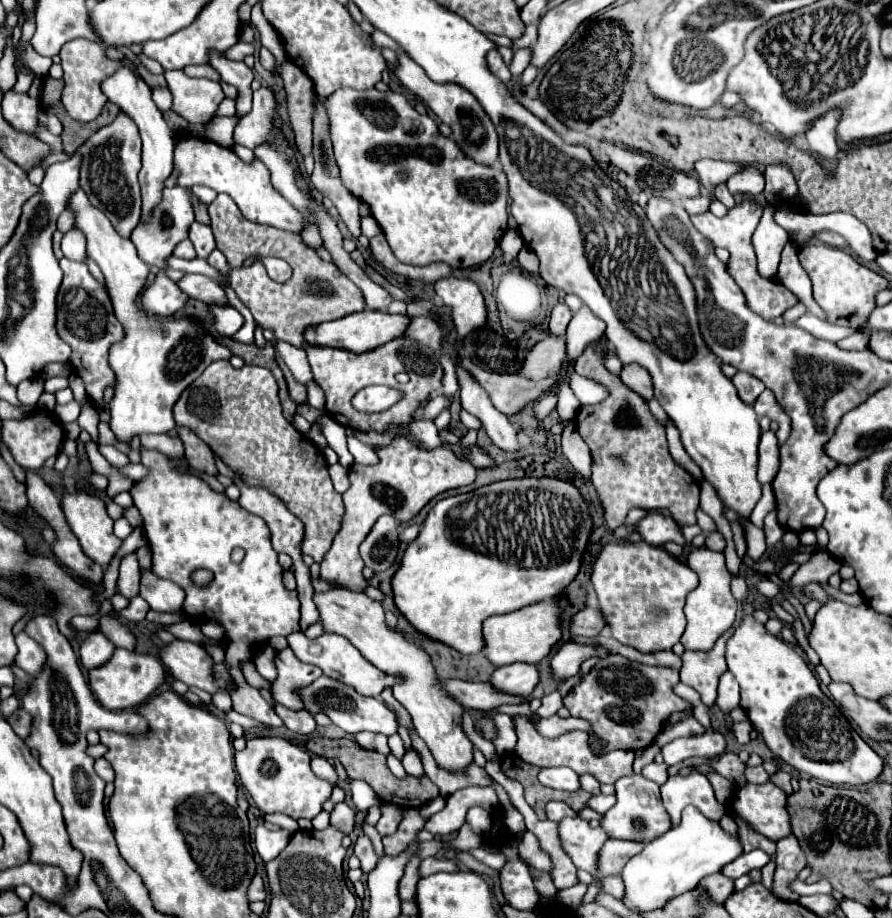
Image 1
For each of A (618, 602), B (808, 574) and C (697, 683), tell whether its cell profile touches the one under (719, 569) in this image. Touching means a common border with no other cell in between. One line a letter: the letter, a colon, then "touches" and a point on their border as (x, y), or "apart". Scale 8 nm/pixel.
A: touches (685, 597)
B: apart
C: touches (711, 648)

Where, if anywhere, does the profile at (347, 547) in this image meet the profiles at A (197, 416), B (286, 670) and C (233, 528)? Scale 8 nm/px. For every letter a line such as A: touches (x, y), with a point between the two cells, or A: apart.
A: touches (338, 531)
B: apart
C: apart

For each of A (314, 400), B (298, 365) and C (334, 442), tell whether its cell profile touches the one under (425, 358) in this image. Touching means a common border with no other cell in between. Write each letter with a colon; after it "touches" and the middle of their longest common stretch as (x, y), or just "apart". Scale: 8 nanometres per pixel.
A: touches (321, 391)
B: touches (308, 362)
C: touches (334, 419)

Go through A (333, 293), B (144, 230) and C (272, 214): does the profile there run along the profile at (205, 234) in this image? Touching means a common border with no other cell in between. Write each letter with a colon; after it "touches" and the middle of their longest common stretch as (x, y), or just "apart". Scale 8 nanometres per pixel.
A: touches (213, 235)
B: touches (189, 228)
C: apart

